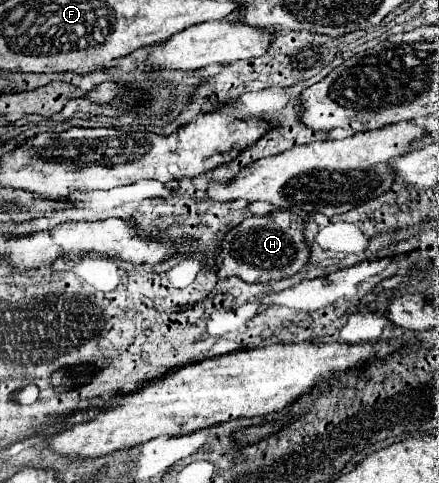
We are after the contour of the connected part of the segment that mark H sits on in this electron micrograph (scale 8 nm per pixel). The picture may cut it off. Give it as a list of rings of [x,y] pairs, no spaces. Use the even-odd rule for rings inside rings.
[[[287,209],[271,211],[269,215],[245,217],[239,225],[227,231],[225,257],[217,261],[217,279],[239,277],[247,283],[265,283],[295,275],[311,257],[311,247],[305,241],[305,221]]]

